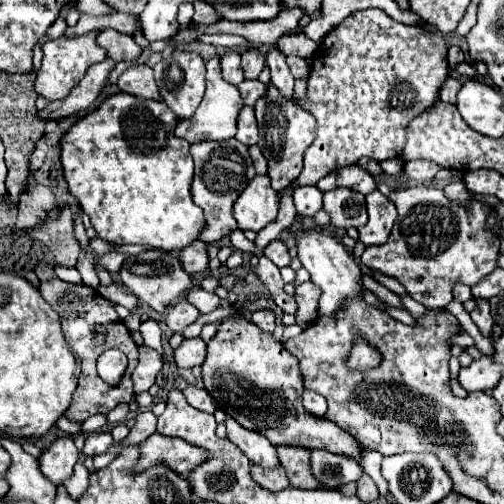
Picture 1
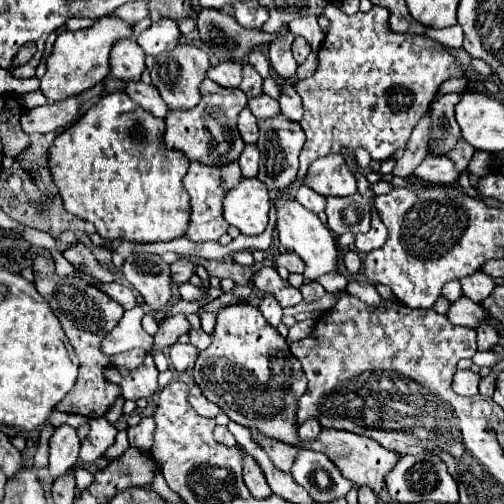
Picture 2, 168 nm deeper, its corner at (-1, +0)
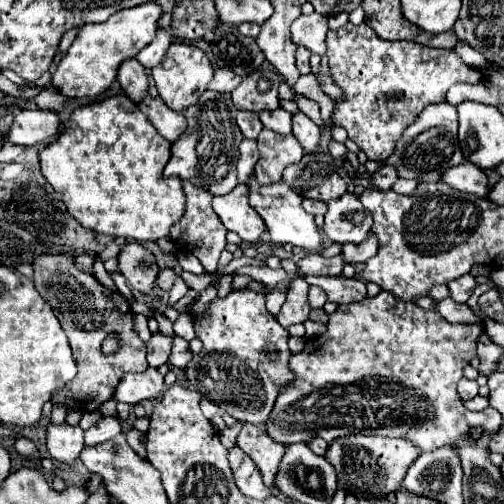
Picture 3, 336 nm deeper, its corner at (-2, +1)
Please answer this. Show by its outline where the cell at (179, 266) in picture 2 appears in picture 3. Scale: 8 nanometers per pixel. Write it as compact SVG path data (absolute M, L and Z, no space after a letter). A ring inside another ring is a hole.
M164 268L156 278L156 286L162 288L162 290L170 290L174 280L176 280L176 272L172 268Z

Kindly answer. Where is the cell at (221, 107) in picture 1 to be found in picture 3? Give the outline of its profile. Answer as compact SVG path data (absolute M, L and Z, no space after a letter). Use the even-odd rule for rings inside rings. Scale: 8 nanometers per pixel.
M206 90L200 100L184 112L188 128L178 138L178 142L174 142L172 158L164 168L164 176L178 176L180 180L188 180L198 188L206 188L214 196L228 194L238 184L238 144L244 138L234 120L236 112L238 110L234 108L230 96Z

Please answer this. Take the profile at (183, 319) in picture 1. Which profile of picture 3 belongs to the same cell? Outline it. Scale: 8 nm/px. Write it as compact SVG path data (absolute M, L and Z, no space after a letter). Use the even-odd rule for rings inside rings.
M152 334L152 338L146 342L148 346L148 366L160 368L162 364L168 362L170 356L170 340L168 336L162 334Z

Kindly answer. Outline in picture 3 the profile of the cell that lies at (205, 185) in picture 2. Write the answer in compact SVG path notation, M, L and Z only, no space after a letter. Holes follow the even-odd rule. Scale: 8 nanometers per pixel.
M184 184L184 194L186 194L186 210L184 216L170 228L170 238L178 248L194 254L206 272L214 274L218 268L220 254L226 248L226 228L222 228L222 222L218 220L218 216L214 216L214 210L210 208L210 200L214 196L202 192L202 188L194 188L192 184Z

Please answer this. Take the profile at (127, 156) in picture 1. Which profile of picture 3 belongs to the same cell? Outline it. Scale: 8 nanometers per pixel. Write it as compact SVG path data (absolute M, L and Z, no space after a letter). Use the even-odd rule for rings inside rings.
M118 94L118 96L110 96L110 98L104 98L100 102L94 102L94 104L88 104L88 106L82 106L82 108L74 110L72 116L70 116L70 120L68 120L68 126L64 128L64 132L52 144L48 144L48 148L44 152L40 152L40 172L52 184L52 188L62 196L62 202L66 204L68 212L84 228L94 230L98 234L124 236L124 238L130 238L130 240L136 240L136 242L148 242L148 240L158 240L162 236L168 236L170 234L170 226L182 218L182 208L186 204L186 196L182 192L182 180L176 180L176 178L166 180L162 176L162 170L164 170L164 166L166 166L168 160L170 160L170 142L162 140L162 136L158 136L158 132L150 124L150 120L146 120L146 116L140 112L140 108L126 94Z

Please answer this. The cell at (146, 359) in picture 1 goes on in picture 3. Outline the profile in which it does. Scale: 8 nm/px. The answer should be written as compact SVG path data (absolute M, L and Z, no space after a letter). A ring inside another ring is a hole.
M148 368L142 374L126 374L116 386L114 400L126 404L140 404L142 400L158 398L164 390L164 378L156 368Z

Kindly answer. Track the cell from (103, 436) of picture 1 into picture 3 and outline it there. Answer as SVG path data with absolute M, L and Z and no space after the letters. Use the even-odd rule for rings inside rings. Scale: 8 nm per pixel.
M102 416L96 426L86 430L84 440L86 440L86 446L96 446L96 444L102 444L102 442L118 436L120 432L122 432L122 426L116 416Z

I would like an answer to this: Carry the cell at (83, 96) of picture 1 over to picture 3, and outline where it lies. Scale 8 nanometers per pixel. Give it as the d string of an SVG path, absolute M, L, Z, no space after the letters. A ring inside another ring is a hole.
M20 110L8 132L8 142L16 146L36 146L58 134L58 114L48 110Z

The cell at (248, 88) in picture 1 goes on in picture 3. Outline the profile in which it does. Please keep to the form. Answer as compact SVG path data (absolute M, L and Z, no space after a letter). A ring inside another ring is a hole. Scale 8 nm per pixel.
M278 108L274 112L260 112L260 122L264 128L274 130L278 134L290 134L292 132L292 114L284 108Z

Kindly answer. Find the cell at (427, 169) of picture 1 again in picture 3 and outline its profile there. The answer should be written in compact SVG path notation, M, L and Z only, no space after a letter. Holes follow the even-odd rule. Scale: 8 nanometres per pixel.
M470 162L450 168L450 172L446 172L442 182L450 184L456 190L476 194L480 198L488 196L488 176L478 166L474 166Z

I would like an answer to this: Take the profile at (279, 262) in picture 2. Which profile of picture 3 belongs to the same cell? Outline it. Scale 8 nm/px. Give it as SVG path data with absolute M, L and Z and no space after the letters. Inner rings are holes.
M308 254L298 262L298 268L302 274L312 274L312 276L340 276L344 268L342 256L334 258L324 258L320 254Z

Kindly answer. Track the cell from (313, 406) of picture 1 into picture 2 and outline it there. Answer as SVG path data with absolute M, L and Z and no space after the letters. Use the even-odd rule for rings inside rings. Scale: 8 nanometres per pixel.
M309 417L309 419L299 427L299 437L301 437L301 441L313 441L313 437L317 437L319 431L321 431L319 419L317 419L317 417Z

